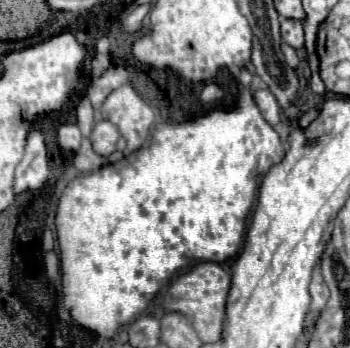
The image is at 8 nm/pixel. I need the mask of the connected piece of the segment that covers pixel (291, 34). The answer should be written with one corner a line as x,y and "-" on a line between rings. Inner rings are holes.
284,18
282,20
282,40
286,44
290,44
292,48
302,48
304,46
304,30
302,30
302,22
300,20
290,20
290,18

